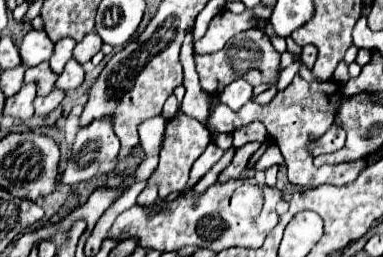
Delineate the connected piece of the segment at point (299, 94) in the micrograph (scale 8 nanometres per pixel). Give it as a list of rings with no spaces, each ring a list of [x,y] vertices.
[[[297,74],[293,78],[293,82],[285,90],[277,92],[277,96],[269,104],[261,106],[261,104],[255,104],[251,100],[245,106],[241,106],[237,112],[233,112],[225,104],[217,104],[217,106],[211,108],[209,118],[203,122],[203,126],[209,132],[227,132],[227,134],[231,134],[237,128],[259,120],[259,122],[265,124],[265,128],[269,132],[269,138],[279,146],[279,150],[281,150],[281,154],[285,158],[287,170],[289,170],[289,182],[291,184],[299,184],[299,186],[305,186],[305,188],[317,188],[321,184],[345,186],[345,184],[353,182],[363,172],[363,168],[367,166],[367,158],[365,160],[357,160],[357,164],[337,164],[337,166],[315,168],[313,166],[313,158],[305,152],[305,144],[309,144],[313,138],[322,136],[327,131],[327,128],[331,127],[333,112],[335,112],[335,106],[331,104],[331,98],[327,94],[319,92],[315,84],[305,82]]]

